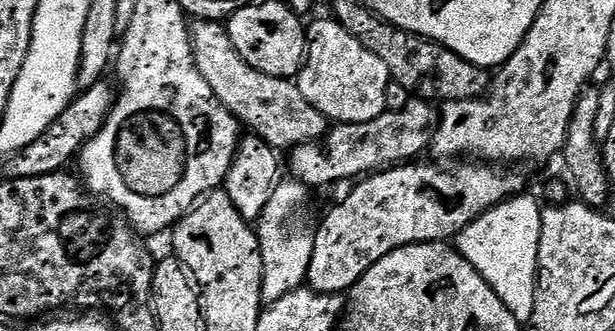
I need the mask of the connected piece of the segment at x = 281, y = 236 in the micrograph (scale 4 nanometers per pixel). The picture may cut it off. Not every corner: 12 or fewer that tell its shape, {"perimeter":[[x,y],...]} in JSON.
{"perimeter":[[281,181],[258,223],[260,301],[299,290],[312,234],[288,231],[309,187]]}

